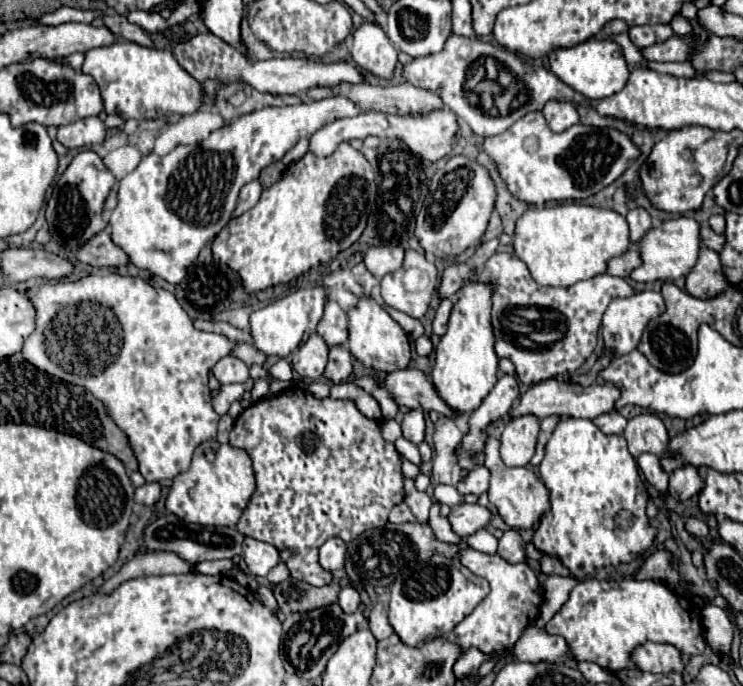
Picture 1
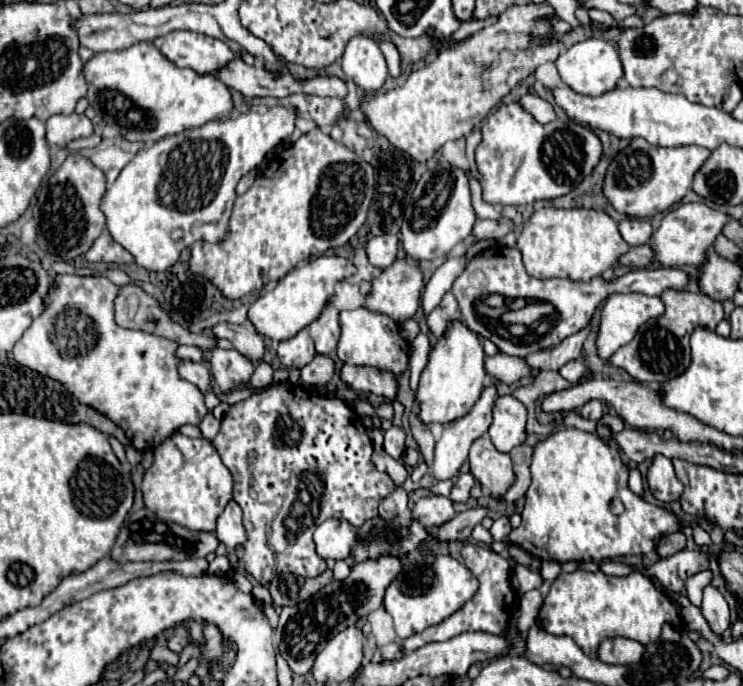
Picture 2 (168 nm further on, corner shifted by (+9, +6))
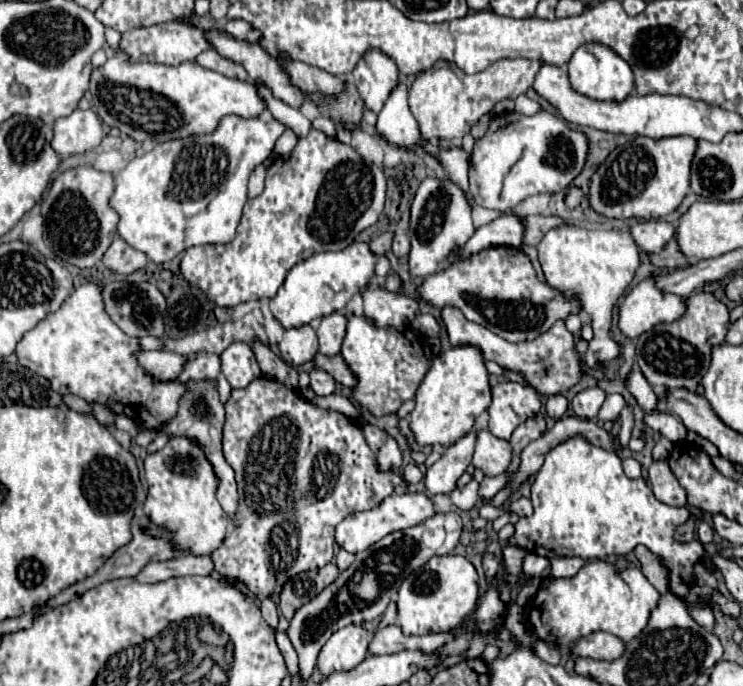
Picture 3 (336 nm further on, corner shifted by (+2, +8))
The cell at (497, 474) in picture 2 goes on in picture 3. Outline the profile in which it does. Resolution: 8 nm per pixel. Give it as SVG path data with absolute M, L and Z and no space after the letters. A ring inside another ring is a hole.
M487 428L477 430L475 438L477 442L475 442L475 454L471 464L483 470L485 476L503 474L511 462L511 444L507 440L493 436Z

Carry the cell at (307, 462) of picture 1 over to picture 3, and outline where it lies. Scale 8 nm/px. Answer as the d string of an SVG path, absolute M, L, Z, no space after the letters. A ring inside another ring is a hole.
M259 376L257 380L253 380L247 388L233 388L231 390L231 398L227 400L225 404L225 410L227 410L227 422L225 422L225 428L223 428L223 454L225 454L225 460L229 462L229 466L235 470L235 480L237 480L237 488L239 488L239 506L237 506L237 512L235 512L235 518L233 518L233 530L231 534L223 540L223 544L211 554L211 560L213 560L213 566L219 574L223 576L231 576L235 578L237 582L241 582L243 586L247 586L247 590L251 590L259 600L267 598L267 596L273 596L273 594L281 594L281 588L285 584L285 580L297 576L299 572L305 572L305 570L317 570L317 568L323 568L325 564L329 564L333 560L333 546L335 546L335 526L349 514L353 512L359 512L359 510L371 510L375 508L377 504L381 504L383 498L391 496L395 492L395 488L403 482L399 474L395 472L379 472L377 466L375 466L375 454L373 450L367 446L359 426L355 422L351 422L347 416L343 416L341 412L333 412L333 410L321 410L317 406L313 406L311 402L303 400L299 394L295 394L293 390L287 390L281 382L277 380L269 380L265 376ZM287 480L293 480L291 484L291 494L289 494L289 500L287 500Z

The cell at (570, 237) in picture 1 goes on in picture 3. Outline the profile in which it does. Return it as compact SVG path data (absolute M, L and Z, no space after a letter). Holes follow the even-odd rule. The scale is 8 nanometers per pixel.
M559 226L543 236L537 252L547 282L565 296L577 298L581 308L591 318L593 340L589 342L589 350L585 354L587 366L595 368L597 364L617 360L621 346L611 336L611 316L615 302L631 284L639 266L639 248L633 236L605 230L585 230L581 226Z

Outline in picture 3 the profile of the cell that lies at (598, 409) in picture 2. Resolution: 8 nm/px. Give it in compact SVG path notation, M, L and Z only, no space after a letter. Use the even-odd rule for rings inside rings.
M585 388L581 392L575 394L571 406L573 406L573 412L579 416L579 418L597 418L597 412L605 400L605 392L601 388Z

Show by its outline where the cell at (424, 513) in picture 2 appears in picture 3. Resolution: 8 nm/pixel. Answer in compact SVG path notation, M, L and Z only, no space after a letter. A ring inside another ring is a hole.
M393 494L393 496L387 496L377 508L371 508L371 510L365 510L365 512L355 512L355 514L347 516L337 526L335 540L347 552L357 554L357 552L363 552L365 548L373 546L383 536L387 536L395 530L405 530L405 528L417 526L417 524L425 522L427 518L431 518L433 514L435 514L433 500L427 494Z

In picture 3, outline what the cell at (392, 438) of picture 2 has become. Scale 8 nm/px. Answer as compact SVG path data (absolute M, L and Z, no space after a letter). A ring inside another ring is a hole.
M387 438L387 442L381 446L381 450L377 452L377 466L379 470L393 470L393 472L399 472L401 468L401 450L395 442L395 438Z

